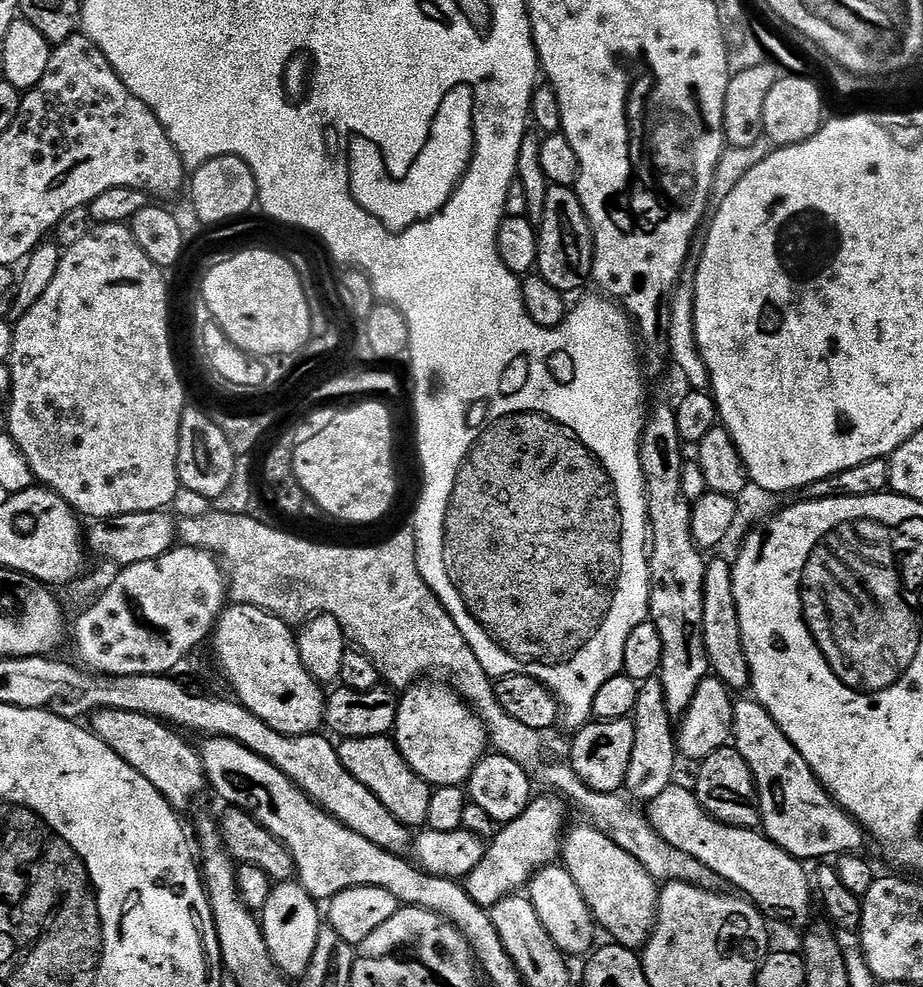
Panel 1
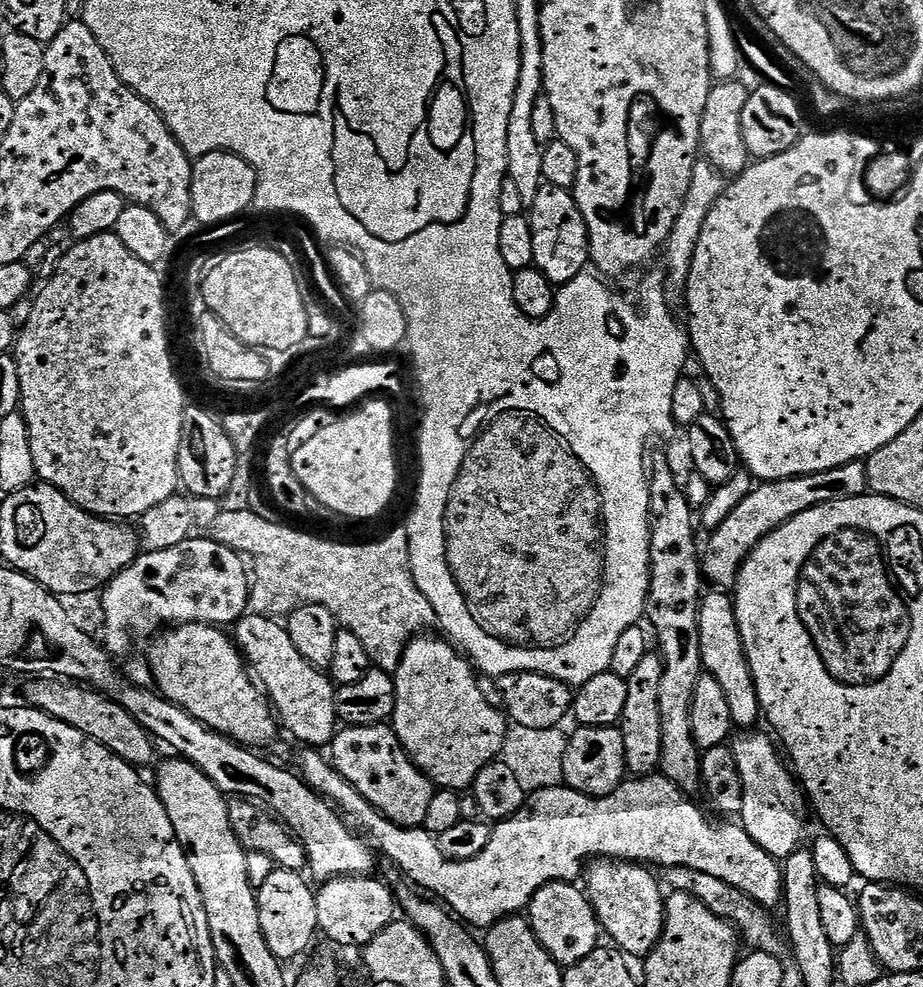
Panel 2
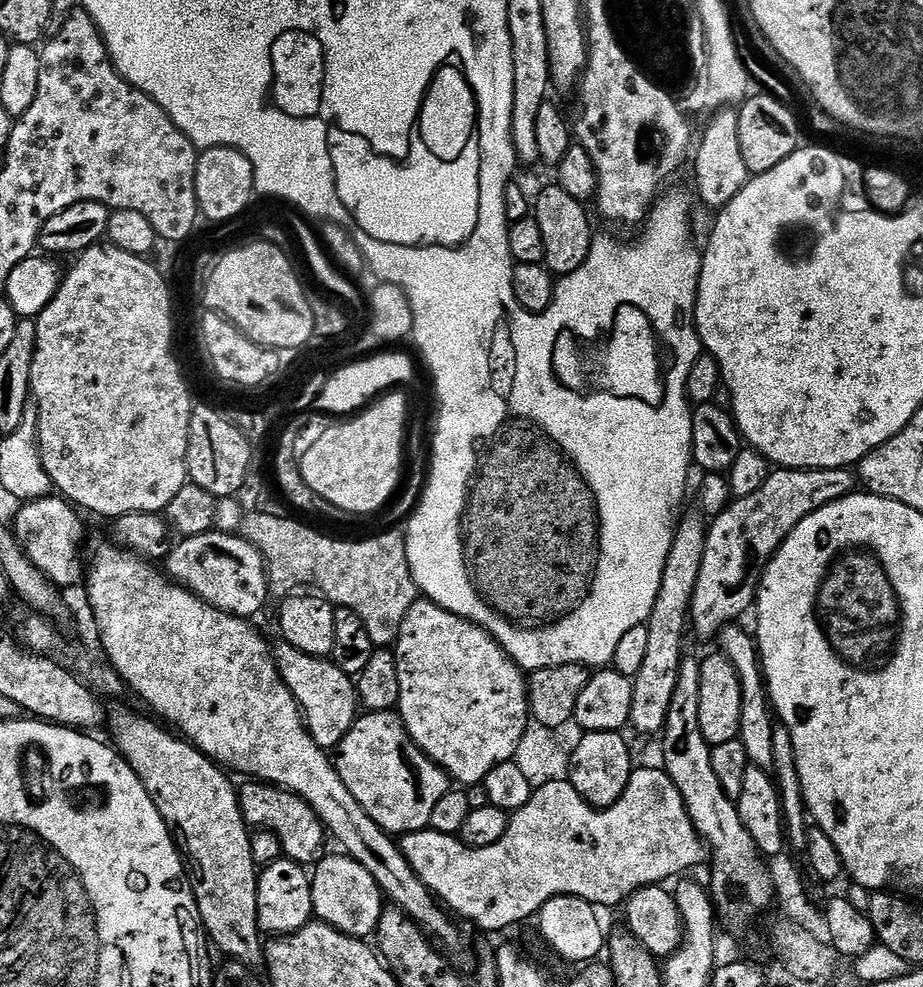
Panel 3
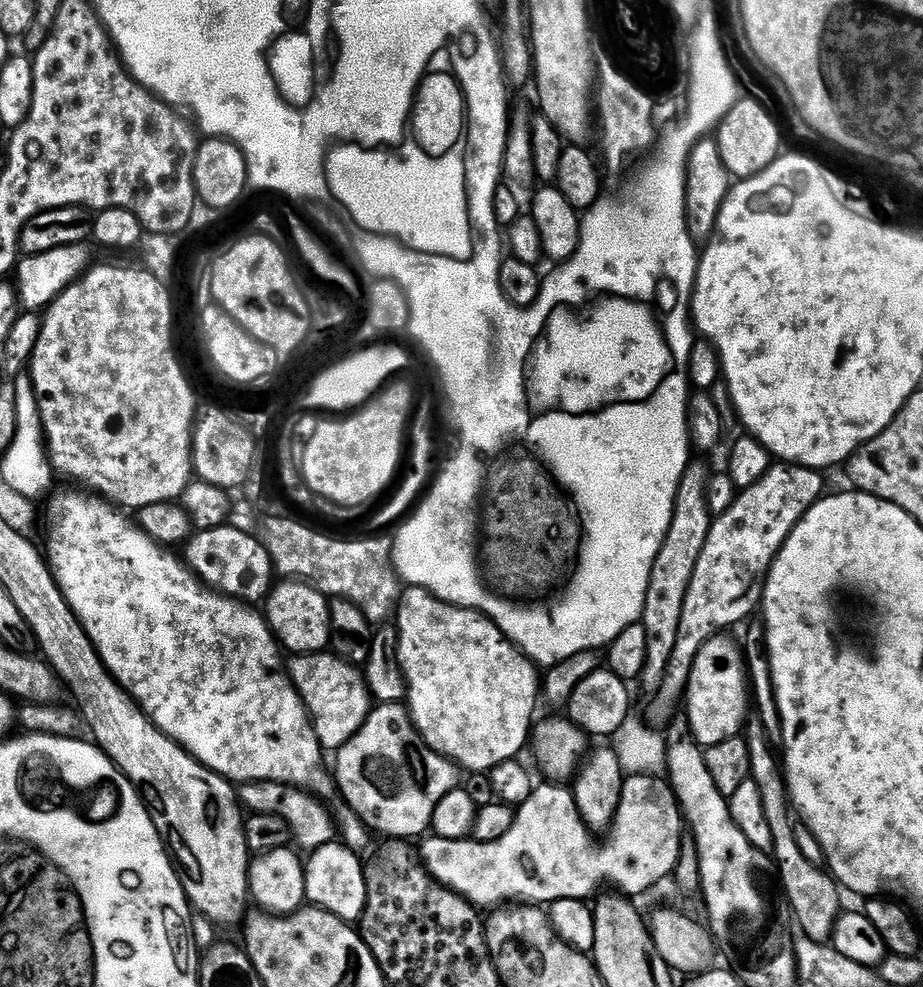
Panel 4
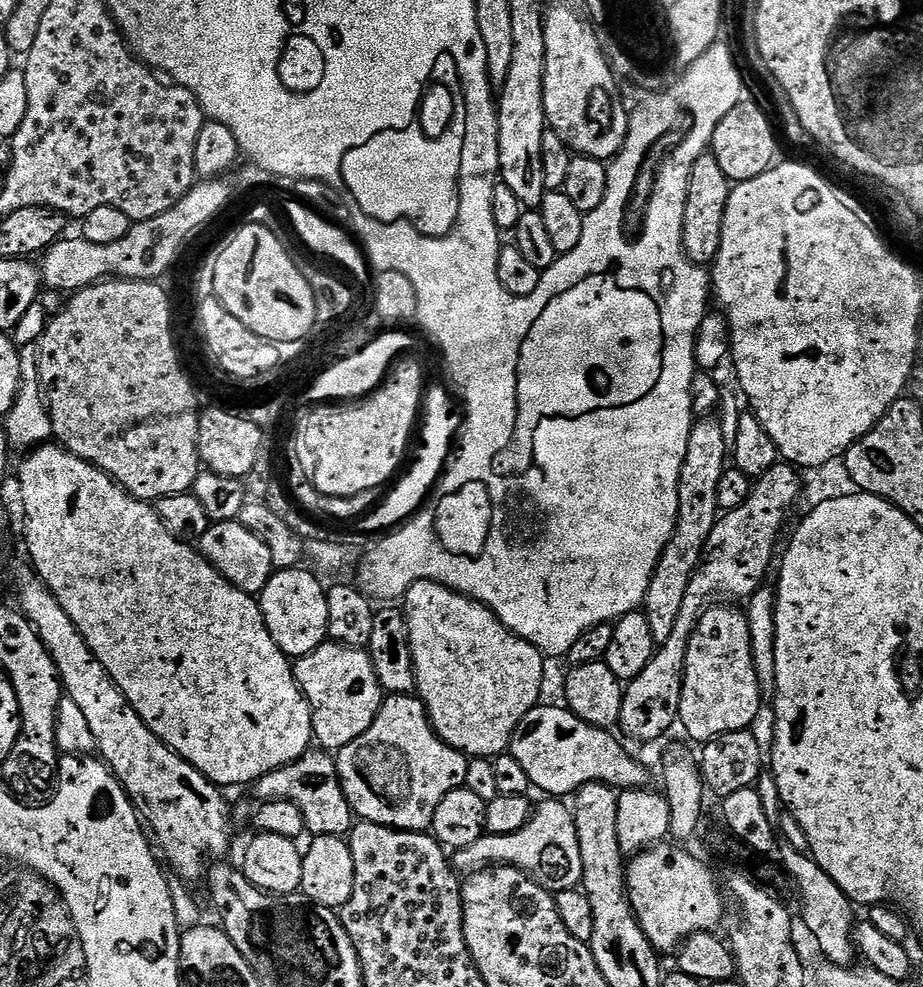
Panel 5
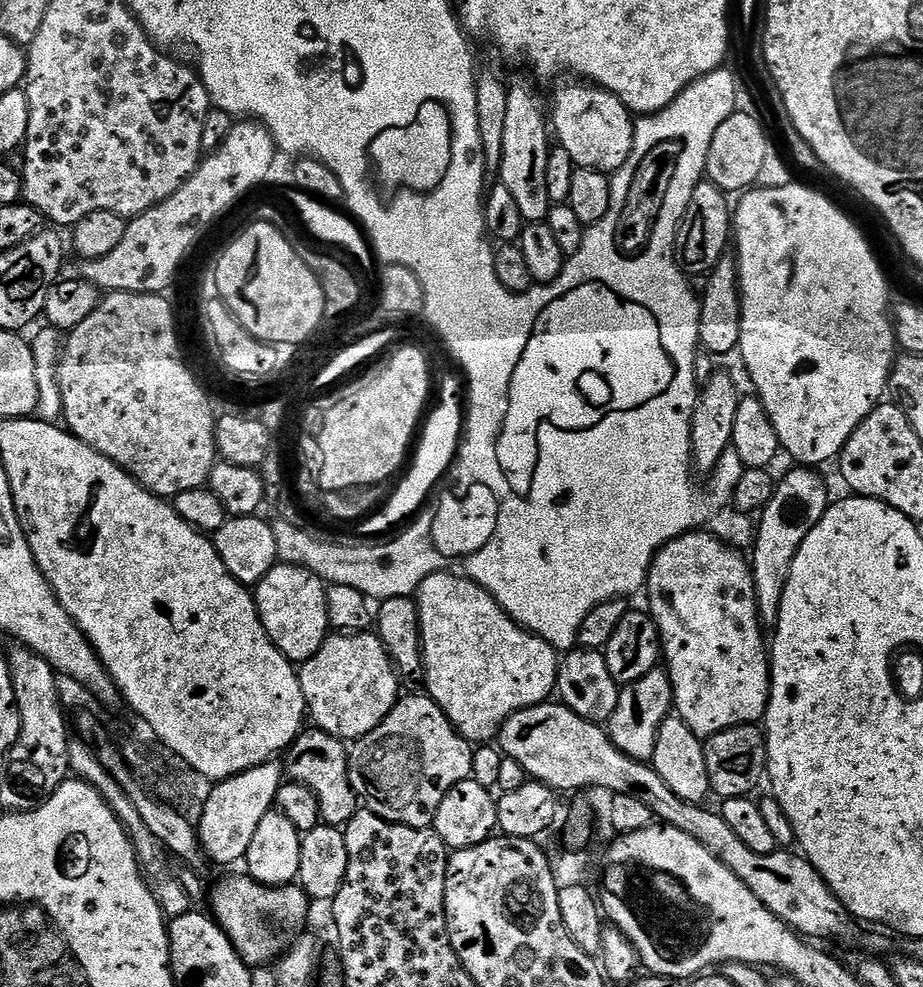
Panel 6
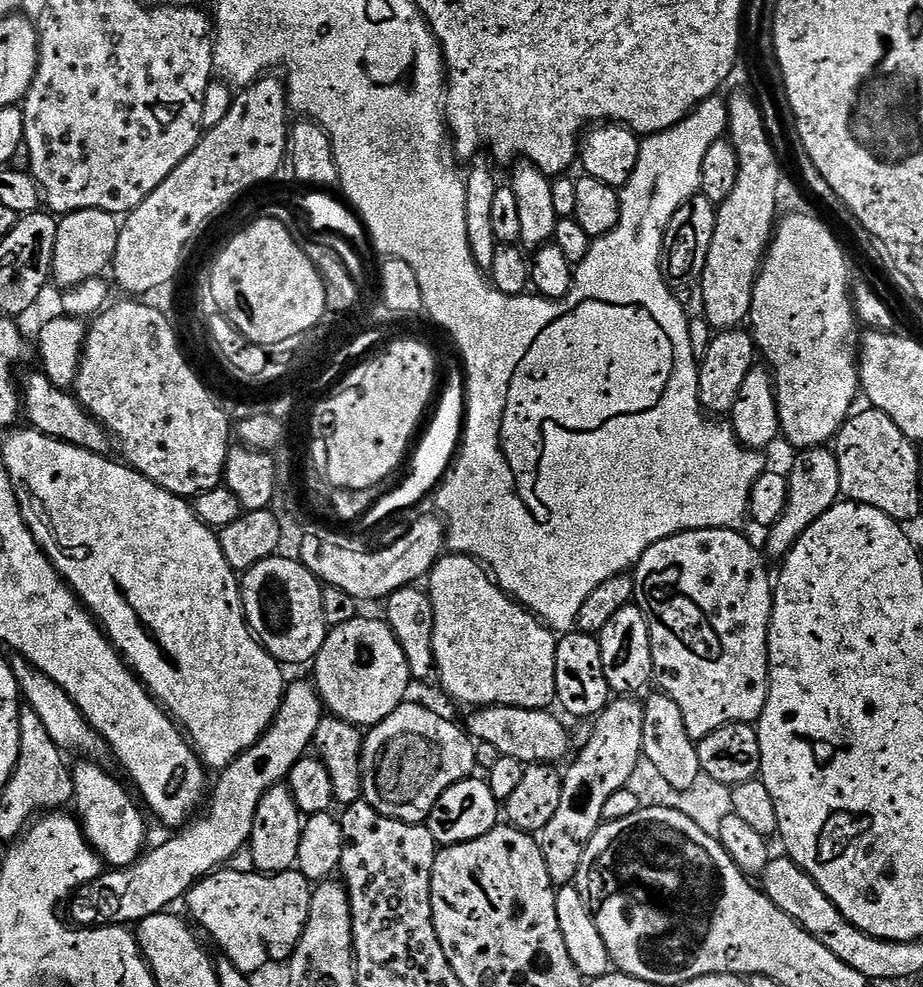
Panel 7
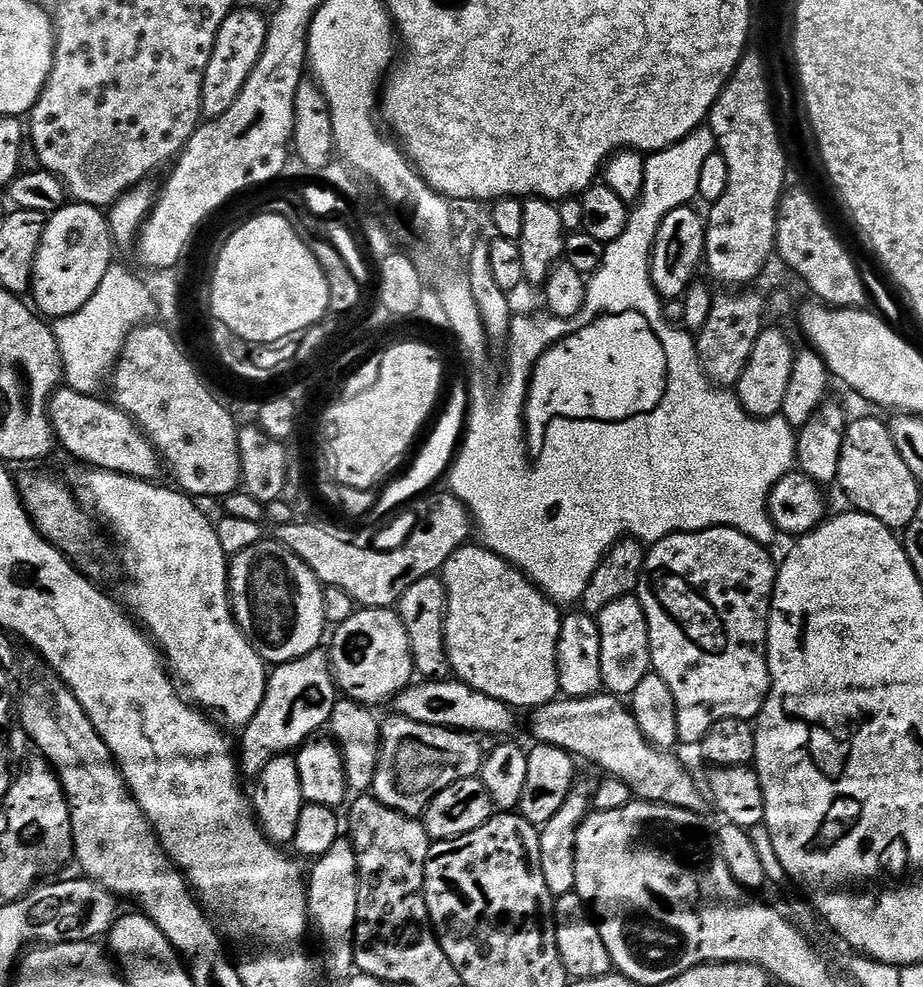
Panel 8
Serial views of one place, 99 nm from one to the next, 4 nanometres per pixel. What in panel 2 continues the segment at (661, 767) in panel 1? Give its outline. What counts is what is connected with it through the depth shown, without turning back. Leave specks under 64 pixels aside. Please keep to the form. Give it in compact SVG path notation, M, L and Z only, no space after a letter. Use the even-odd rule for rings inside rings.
M650 654L642 660L638 670L627 677L628 705L624 711L622 731L626 742L628 772L633 777L653 775L662 764L662 714L660 691L664 685L664 661L659 655Z

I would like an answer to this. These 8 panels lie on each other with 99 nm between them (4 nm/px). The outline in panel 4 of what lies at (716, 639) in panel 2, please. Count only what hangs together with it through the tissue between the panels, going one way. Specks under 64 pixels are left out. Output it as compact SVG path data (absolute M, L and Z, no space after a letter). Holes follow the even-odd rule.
M758 720L751 721L746 728L748 749L751 752L751 768L753 779L762 794L763 809L766 810L766 818L770 824L772 840L772 856L778 873L781 887L786 892L789 907L796 916L801 933L820 943L827 943L832 936L833 926L839 916L841 889L835 879L826 873L821 867L814 865L803 857L798 850L798 844L794 841L793 821L788 818L787 785L783 780L783 773L779 761L774 760L770 752L770 744L767 733Z

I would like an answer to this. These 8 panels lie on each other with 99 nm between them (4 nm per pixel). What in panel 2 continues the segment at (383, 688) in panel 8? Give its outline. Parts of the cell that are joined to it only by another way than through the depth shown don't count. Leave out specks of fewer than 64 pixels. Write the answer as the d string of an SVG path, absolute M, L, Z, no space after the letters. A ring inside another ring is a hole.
M245 614L234 625L234 639L251 671L258 677L279 723L283 727L285 724L292 731L293 738L301 740L301 745L331 745L332 737L338 731L337 689L321 669L298 654L287 627L271 616Z

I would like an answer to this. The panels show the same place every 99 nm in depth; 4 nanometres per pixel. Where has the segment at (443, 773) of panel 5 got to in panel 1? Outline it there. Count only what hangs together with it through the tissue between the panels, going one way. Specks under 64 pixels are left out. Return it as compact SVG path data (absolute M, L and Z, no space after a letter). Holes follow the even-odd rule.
M371 736L370 738L341 739L338 744L342 766L362 786L366 786L394 814L400 824L412 830L420 830L427 825L426 813L430 811L430 798L434 788L419 776L406 762L406 758L396 747L395 739L388 736Z

